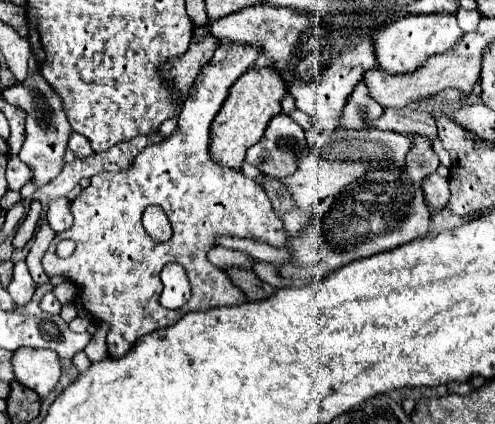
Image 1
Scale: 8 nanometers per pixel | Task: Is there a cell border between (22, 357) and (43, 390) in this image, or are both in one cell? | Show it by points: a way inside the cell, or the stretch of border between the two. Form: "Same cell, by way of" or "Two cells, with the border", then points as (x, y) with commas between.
Same cell, by way of (43, 387)

